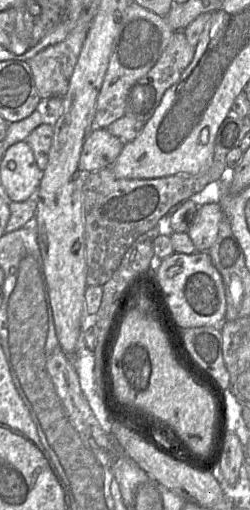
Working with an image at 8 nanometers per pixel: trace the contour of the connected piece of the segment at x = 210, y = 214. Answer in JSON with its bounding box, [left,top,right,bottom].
[187,203,224,252]

